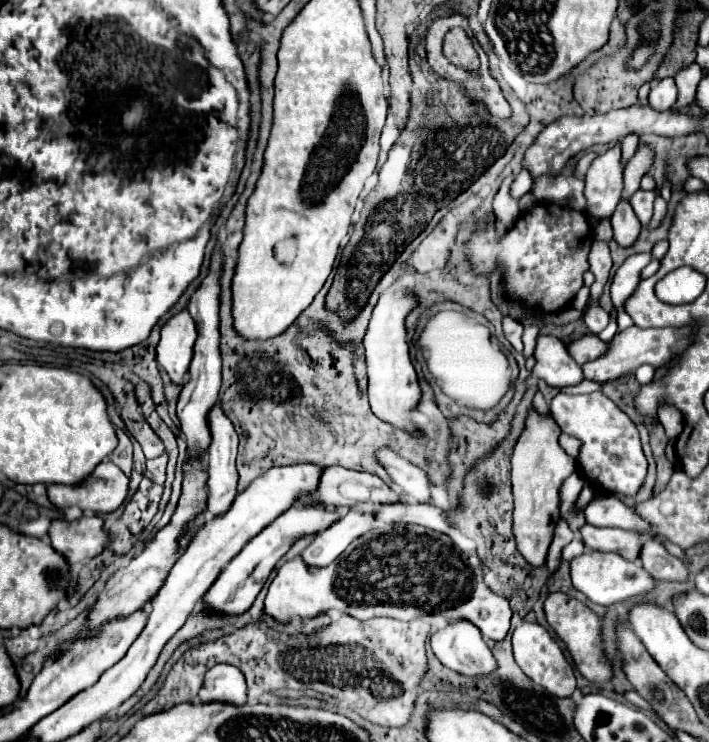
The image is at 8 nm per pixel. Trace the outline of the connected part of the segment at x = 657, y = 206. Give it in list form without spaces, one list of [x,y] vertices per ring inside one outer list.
[[[656,196],[656,202],[654,202],[654,216],[652,216],[650,228],[658,226],[658,222],[664,218],[664,214],[666,214],[666,202],[664,202],[660,196]]]

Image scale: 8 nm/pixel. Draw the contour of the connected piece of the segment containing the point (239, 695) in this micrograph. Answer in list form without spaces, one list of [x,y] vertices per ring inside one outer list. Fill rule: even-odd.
[[[216,664],[198,692],[200,702],[230,702],[232,706],[246,704],[246,682],[242,672],[230,664]]]

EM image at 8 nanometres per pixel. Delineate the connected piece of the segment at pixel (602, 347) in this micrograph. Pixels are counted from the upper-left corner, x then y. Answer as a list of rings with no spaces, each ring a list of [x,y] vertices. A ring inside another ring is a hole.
[[[584,336],[580,340],[572,340],[566,344],[566,350],[570,352],[570,356],[578,362],[578,364],[584,364],[588,360],[594,360],[598,358],[602,352],[606,352],[608,344],[598,336]]]

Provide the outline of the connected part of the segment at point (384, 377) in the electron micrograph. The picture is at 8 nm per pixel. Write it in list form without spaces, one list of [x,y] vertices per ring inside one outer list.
[[[398,278],[380,296],[380,300],[372,312],[372,320],[370,320],[370,326],[366,330],[366,336],[362,340],[362,344],[366,348],[366,360],[368,360],[370,408],[382,422],[386,422],[386,424],[410,434],[410,436],[422,434],[412,420],[412,412],[416,410],[416,406],[422,398],[422,390],[420,390],[418,376],[416,376],[416,370],[414,370],[412,360],[410,360],[408,336],[406,336],[408,334],[406,316],[414,308],[418,308],[418,304],[420,302],[418,302],[418,296],[414,294],[414,290],[404,286],[402,280]]]

